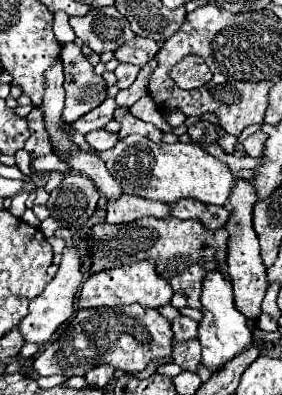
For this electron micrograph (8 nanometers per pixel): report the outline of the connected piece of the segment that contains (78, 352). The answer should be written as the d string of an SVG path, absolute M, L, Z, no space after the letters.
M126 305L126 307L102 307L102 309L82 309L78 311L60 337L48 345L32 363L38 375L86 375L88 369L94 365L112 365L120 371L144 371L156 359L170 359L172 357L172 327L168 319L164 319L156 309L144 309L142 305Z

